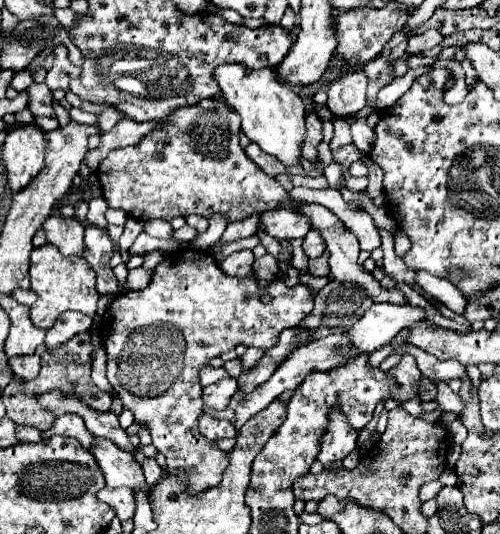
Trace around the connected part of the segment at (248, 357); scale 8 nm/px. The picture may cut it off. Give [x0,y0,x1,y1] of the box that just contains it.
[242,347,264,371]

